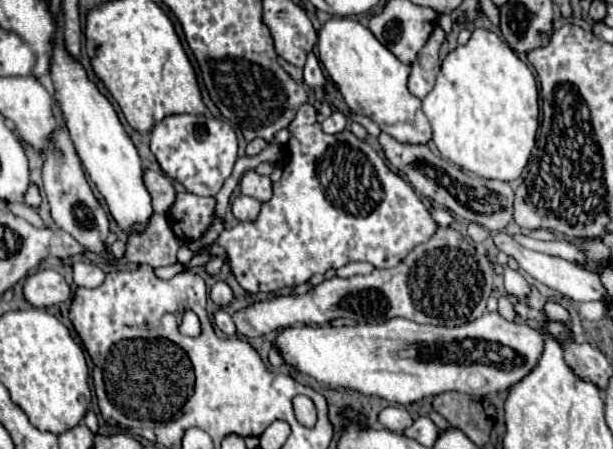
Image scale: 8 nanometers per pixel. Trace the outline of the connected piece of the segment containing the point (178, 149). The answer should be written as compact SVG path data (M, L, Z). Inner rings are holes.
M187 113L169 115L153 127L151 151L169 179L179 181L193 195L209 197L217 195L217 191L233 171L233 165L237 161L237 137L235 131L219 119Z

